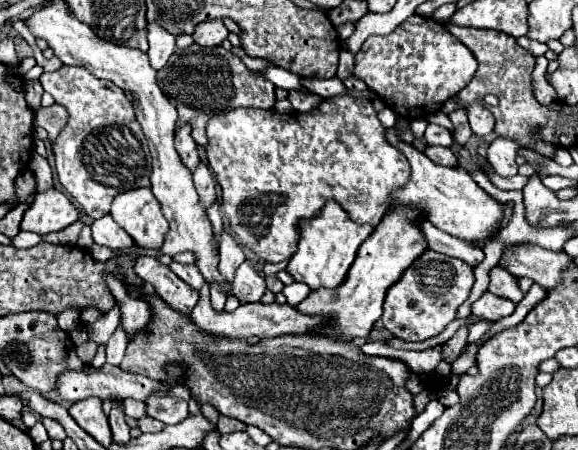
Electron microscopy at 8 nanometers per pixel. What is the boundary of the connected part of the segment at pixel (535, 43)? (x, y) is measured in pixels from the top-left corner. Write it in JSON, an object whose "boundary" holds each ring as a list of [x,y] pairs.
{"boundary":[[[529,36],[519,38],[519,44],[521,44],[525,50],[529,50],[533,56],[541,56],[541,54],[545,54],[545,52],[549,50],[547,44],[543,44],[543,42],[539,42],[539,40],[531,40]]]}

